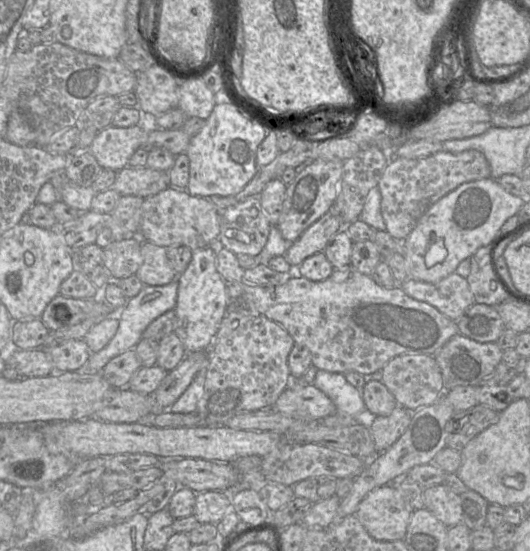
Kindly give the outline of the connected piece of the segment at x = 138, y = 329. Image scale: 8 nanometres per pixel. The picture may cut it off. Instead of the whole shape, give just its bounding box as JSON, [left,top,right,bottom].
[85,280,178,373]

